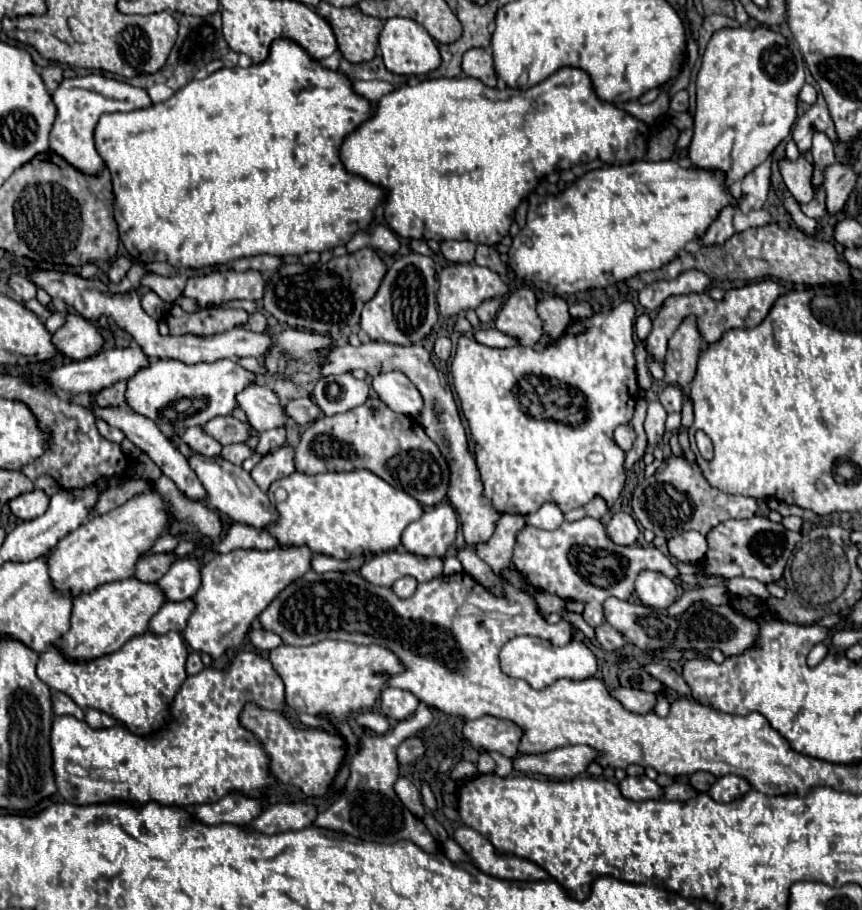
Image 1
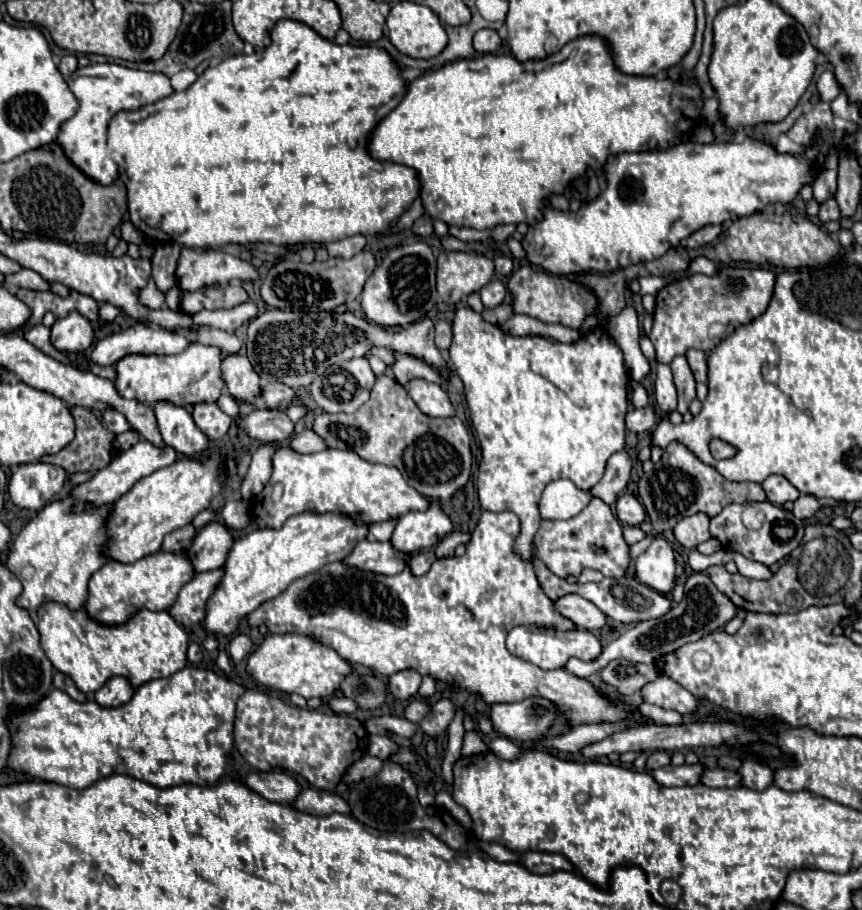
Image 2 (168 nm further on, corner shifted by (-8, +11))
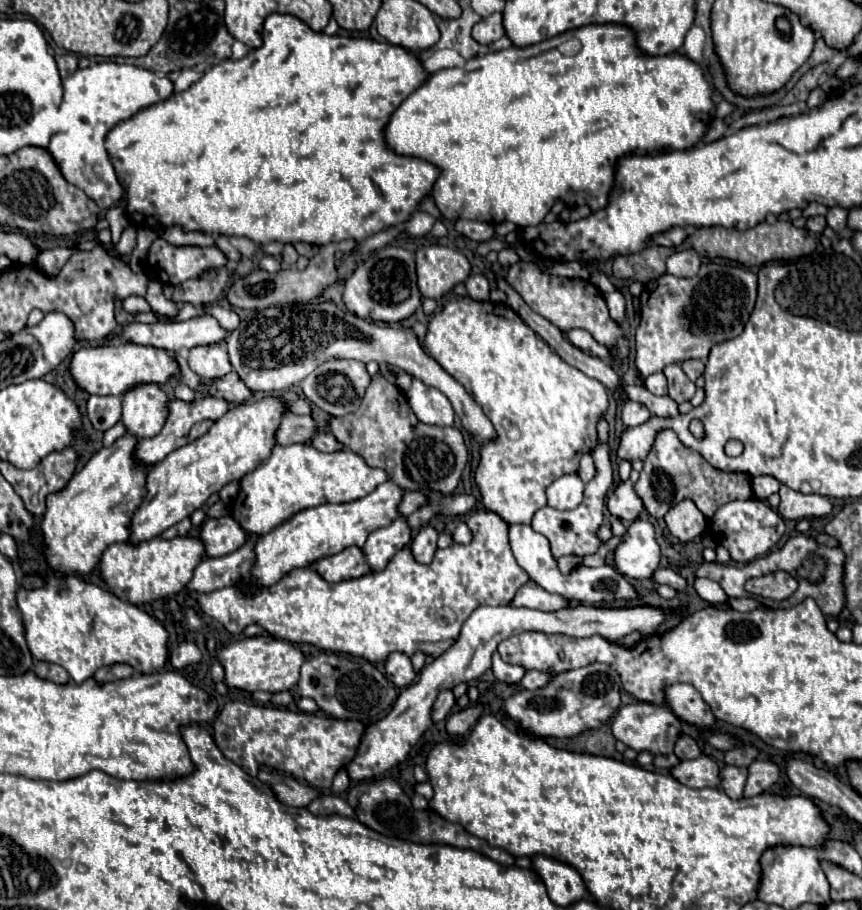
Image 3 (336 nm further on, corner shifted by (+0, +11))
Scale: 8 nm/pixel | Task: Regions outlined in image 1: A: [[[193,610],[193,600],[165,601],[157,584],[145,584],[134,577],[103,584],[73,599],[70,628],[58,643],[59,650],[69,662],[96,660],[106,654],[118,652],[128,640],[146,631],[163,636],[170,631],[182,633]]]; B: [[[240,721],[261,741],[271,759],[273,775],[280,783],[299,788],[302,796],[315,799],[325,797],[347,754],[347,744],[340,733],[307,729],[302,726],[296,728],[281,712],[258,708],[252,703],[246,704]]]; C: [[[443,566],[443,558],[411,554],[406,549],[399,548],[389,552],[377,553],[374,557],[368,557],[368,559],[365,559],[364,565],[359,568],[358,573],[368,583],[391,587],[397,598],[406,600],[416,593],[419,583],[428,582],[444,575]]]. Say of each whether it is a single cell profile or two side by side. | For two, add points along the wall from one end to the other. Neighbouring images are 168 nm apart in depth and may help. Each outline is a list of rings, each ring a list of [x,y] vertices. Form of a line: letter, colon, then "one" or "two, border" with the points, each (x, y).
A: two, border (164, 600), (151, 616), (148, 622), (148, 630)
B: one
C: two, border (419, 582), (410, 575), (405, 575), (399, 577), (390, 586)

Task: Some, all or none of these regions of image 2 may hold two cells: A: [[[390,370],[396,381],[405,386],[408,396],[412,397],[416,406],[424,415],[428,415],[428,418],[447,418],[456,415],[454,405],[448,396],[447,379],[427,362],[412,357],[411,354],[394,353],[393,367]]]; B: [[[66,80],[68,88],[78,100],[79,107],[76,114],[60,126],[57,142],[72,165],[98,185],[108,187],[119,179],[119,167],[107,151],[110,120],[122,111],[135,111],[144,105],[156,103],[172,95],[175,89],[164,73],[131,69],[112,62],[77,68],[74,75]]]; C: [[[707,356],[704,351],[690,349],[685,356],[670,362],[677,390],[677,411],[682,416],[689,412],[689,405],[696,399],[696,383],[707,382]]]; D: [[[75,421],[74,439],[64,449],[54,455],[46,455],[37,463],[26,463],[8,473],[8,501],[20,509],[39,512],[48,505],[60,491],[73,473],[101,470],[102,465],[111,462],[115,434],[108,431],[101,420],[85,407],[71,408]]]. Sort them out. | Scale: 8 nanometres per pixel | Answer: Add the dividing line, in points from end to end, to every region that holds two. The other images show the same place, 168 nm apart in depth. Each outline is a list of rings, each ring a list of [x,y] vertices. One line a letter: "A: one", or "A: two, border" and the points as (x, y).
A: two, border (405, 385), (412, 378), (419, 377), (437, 382), (446, 388)
B: one
C: two, border (685, 355), (687, 365), (697, 381)
D: two, border (41, 461), (58, 464), (69, 475)

